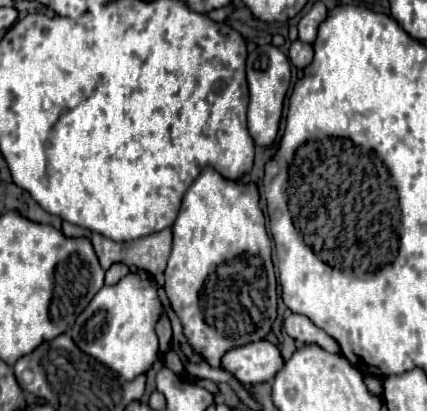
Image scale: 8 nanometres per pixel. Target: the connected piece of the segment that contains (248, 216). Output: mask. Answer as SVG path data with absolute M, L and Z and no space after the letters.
M205 167L199 173L187 189L173 223L173 251L165 269L165 289L189 343L211 367L219 367L221 357L229 349L265 339L277 317L277 281L271 263L271 239L265 231L265 217L259 207L255 183L225 179L213 167Z

